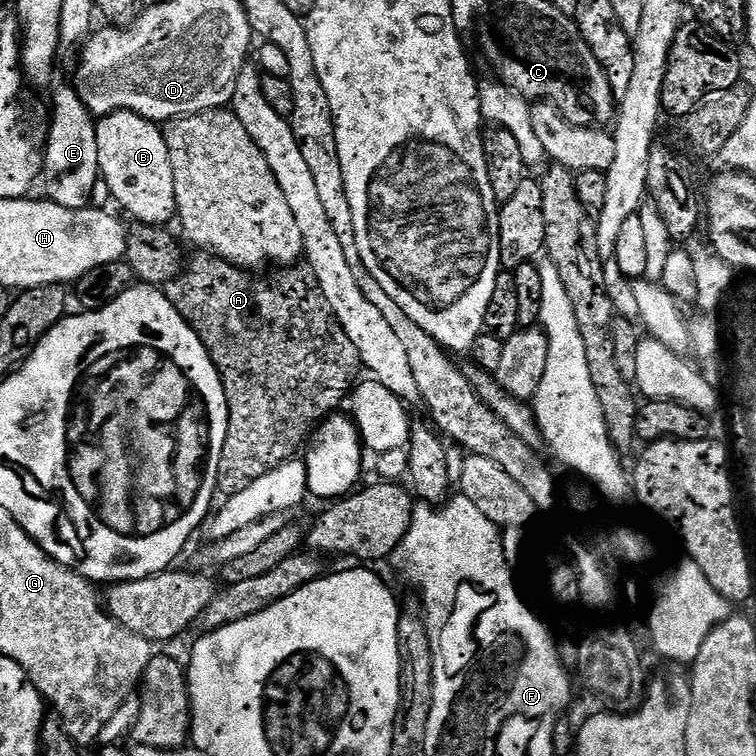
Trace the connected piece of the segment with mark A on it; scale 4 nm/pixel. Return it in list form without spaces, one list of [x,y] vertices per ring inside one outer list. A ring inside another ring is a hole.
[[[196,254],[192,261],[191,259],[187,261],[182,273],[166,285],[168,301],[174,306],[174,310],[178,310],[182,319],[195,330],[202,346],[206,346],[206,350],[218,370],[226,394],[228,429],[226,430],[226,442],[222,446],[222,458],[218,462],[218,482],[216,483],[219,495],[224,498],[246,490],[246,486],[250,486],[250,482],[258,482],[258,478],[262,478],[262,474],[270,474],[270,470],[274,470],[285,464],[287,460],[293,459],[299,453],[296,451],[299,448],[301,451],[305,447],[306,441],[311,437],[317,425],[333,415],[339,409],[336,407],[343,400],[345,403],[349,399],[358,380],[356,375],[362,372],[358,350],[346,336],[346,331],[336,321],[330,306],[327,305],[326,298],[323,297],[322,290],[319,288],[318,278],[315,277],[311,269],[307,266],[284,266],[273,272],[276,273],[269,280],[255,280],[252,277],[255,275],[249,274],[243,268],[236,267],[235,264],[221,260],[219,256]]]

